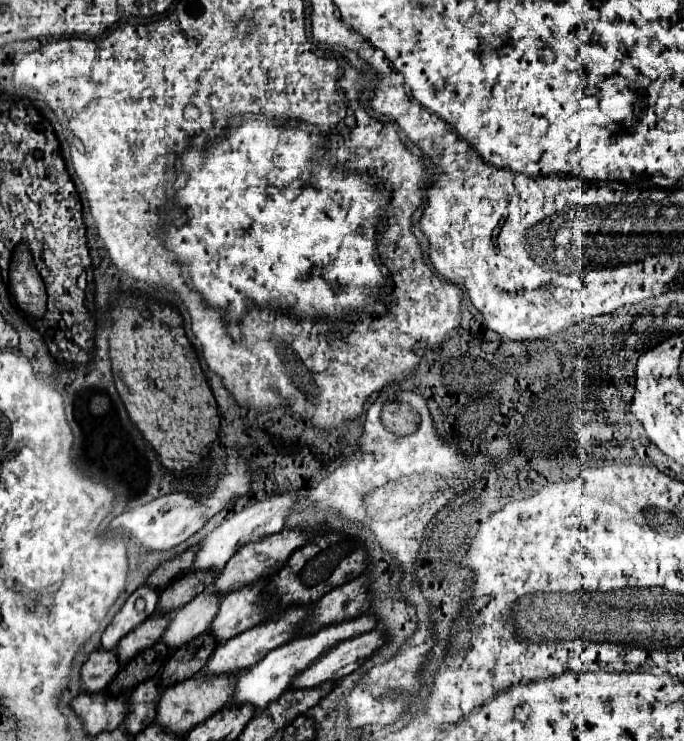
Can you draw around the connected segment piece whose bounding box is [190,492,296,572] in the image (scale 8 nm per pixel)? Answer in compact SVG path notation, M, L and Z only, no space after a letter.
M284 492L284 494L272 496L272 498L264 500L264 502L258 502L254 506L248 506L242 512L234 514L230 520L226 520L222 526L218 526L214 532L210 532L200 542L200 548L194 554L194 562L190 566L190 572L198 572L198 570L222 570L226 566L226 560L230 560L230 556L234 556L234 552L238 552L240 546L246 546L250 542L258 542L262 538L268 538L274 532L282 532L284 530L284 518L292 510L294 498L296 496L292 492Z

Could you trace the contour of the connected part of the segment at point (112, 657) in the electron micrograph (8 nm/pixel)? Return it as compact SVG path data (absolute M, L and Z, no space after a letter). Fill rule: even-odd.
M96 650L80 670L82 692L102 692L118 672L120 664L114 650Z

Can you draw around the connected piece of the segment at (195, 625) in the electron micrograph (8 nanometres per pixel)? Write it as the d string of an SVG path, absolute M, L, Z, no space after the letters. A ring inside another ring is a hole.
M202 592L198 598L188 602L184 608L178 608L170 614L168 628L162 634L162 642L174 650L182 644L188 644L196 636L200 636L212 622L218 612L220 598L216 594Z

